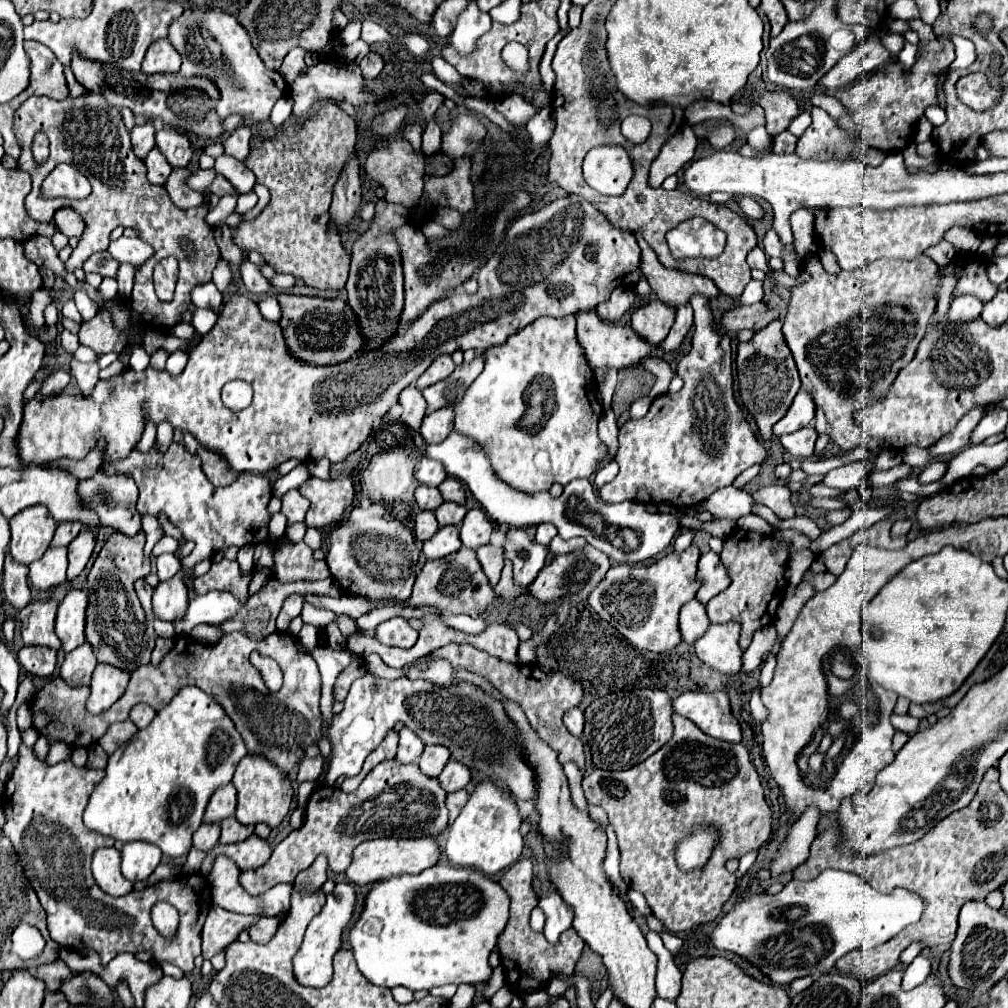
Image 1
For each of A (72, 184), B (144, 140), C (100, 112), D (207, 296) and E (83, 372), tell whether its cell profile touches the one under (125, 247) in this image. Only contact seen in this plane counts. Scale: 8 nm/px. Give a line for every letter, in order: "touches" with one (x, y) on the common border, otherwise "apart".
A: apart
B: apart
C: touches (152, 248)
D: apart
E: apart

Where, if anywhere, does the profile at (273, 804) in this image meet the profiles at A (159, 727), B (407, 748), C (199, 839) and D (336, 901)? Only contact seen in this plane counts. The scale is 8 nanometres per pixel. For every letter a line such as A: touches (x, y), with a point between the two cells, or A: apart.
A: touches (236, 766)
B: apart
C: apart
D: apart

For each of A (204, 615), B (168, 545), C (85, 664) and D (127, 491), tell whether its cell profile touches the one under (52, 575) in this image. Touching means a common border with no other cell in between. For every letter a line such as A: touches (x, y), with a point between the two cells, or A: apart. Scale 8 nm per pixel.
A: apart
B: apart
C: apart
D: apart

